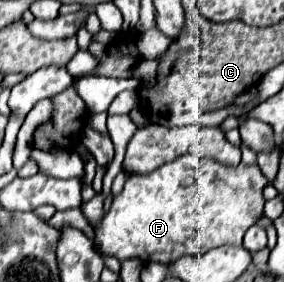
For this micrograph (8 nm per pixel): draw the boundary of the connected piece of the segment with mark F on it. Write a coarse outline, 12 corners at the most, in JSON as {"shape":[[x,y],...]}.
{"shape":[[182,155],[130,175],[102,257],[168,263],[242,245],[268,179]]}

